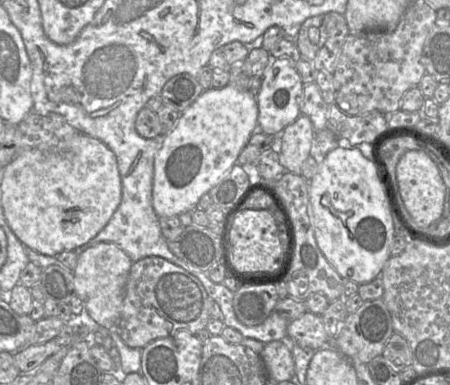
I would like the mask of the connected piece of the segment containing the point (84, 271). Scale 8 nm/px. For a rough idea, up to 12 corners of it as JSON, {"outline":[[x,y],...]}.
{"outline":[[111,242],[78,255],[77,296],[108,330],[119,320],[132,263]]}

